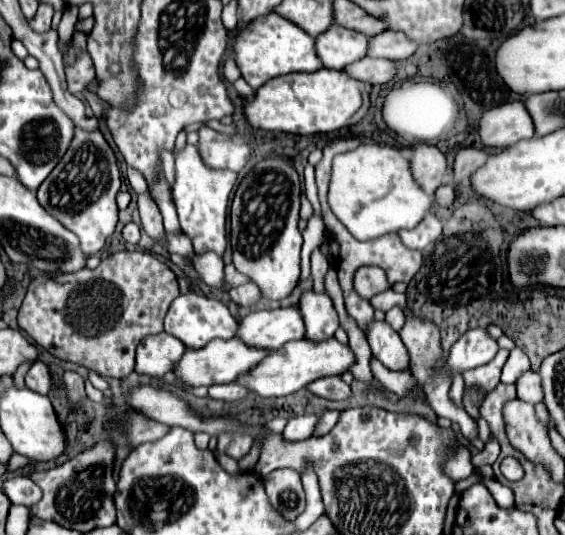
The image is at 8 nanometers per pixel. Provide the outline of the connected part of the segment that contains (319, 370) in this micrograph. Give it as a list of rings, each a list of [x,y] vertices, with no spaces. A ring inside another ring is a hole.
[[[334,337],[326,341],[300,339],[300,341],[290,341],[288,345],[282,345],[280,349],[272,351],[256,369],[246,373],[244,377],[238,377],[238,383],[246,385],[250,391],[256,391],[262,397],[284,397],[300,391],[302,387],[310,385],[316,379],[342,375],[350,371],[354,363],[356,363],[356,357],[350,345],[344,345]]]

